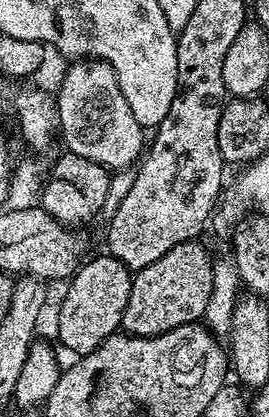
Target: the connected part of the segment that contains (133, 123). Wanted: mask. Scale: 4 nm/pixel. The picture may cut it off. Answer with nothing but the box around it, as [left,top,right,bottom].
[54,58,146,170]

